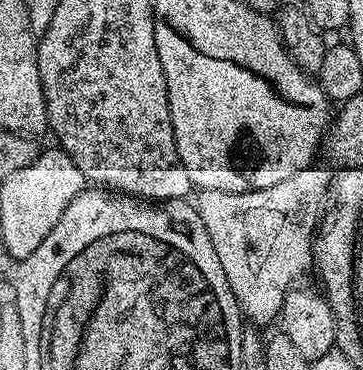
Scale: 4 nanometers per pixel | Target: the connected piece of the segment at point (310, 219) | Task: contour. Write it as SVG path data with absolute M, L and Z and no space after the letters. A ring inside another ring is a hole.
M313 166L298 170L298 174L286 178L286 182L278 182L278 186L266 186L253 192L223 192L206 188L199 193L200 197L195 197L194 203L202 218L202 226L206 226L210 242L214 242L222 270L226 270L226 282L230 282L230 290L240 303L241 313L247 319L249 316L253 325L268 324L275 316L277 319L284 307L286 294L299 281L296 279L306 275L308 268L310 272L313 267L312 241L326 204L332 177L331 171Z

